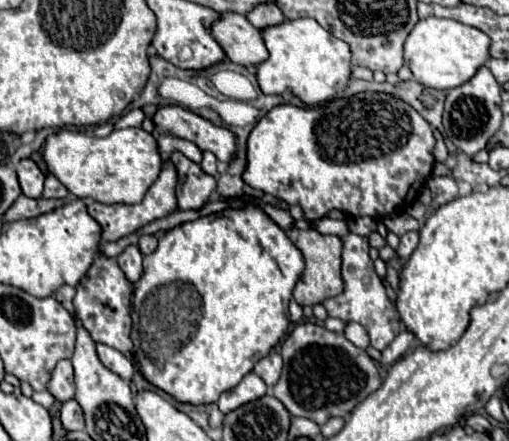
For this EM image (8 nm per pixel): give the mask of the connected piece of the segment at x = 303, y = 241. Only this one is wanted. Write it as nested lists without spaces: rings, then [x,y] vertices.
[[[291,229],[289,239],[293,245],[303,253],[305,257],[305,269],[293,289],[293,297],[299,305],[315,305],[329,297],[335,297],[343,291],[343,279],[341,279],[341,249],[343,243],[335,235],[321,235],[313,229]]]

